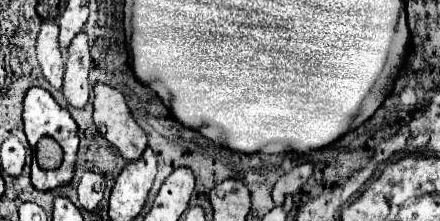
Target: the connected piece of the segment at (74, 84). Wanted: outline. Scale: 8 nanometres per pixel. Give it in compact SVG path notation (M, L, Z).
M79 32L67 48L67 64L65 64L65 78L63 78L63 94L69 104L85 106L89 98L89 76L91 68L91 52L87 44L87 34Z

